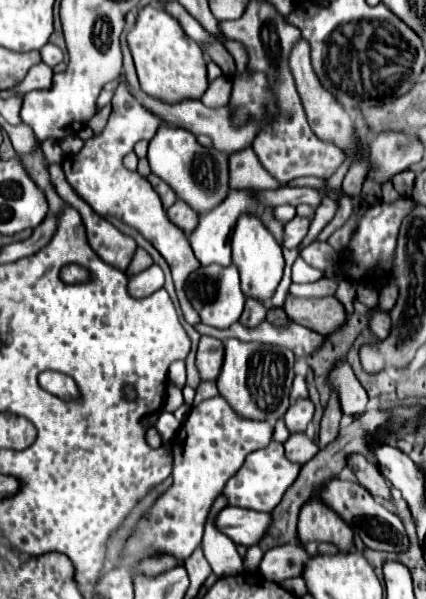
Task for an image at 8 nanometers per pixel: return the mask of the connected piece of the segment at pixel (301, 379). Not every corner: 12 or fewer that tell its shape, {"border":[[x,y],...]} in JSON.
{"border":[[296,376],[290,398],[307,398],[308,387],[304,376]]}

